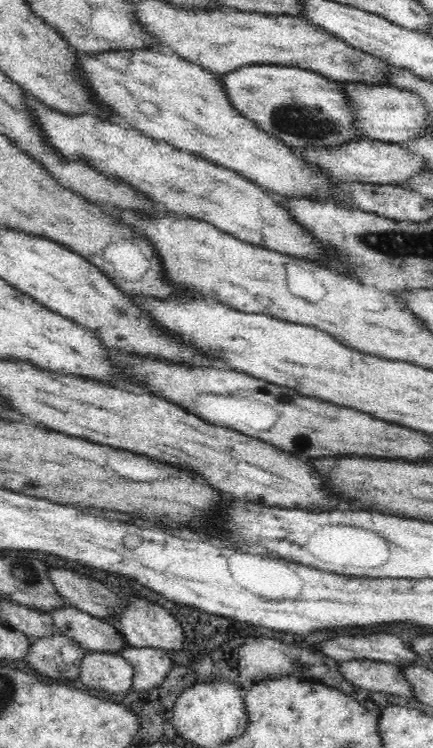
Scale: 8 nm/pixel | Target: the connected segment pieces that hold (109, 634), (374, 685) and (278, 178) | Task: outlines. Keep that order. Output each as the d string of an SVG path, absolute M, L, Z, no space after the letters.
M73 605L50 608L46 613L52 617L54 632L73 638L85 650L111 650L119 652L126 643L124 636L108 621L78 610Z
M352 658L338 661L338 671L353 686L369 691L398 694L404 698L414 697L408 681L395 664L370 660L369 658Z
M74 48L74 53L76 53L76 68L72 70L74 75L78 75L80 77L80 81L82 81L82 85L88 88L88 93L92 93L92 99L98 103L98 105L107 112L107 114L111 114L118 121L123 122L125 125L134 127L138 129L144 136L153 138L157 141L164 141L172 146L175 146L177 149L185 150L189 153L194 153L201 159L206 159L207 161L213 162L217 165L222 165L227 169L232 169L236 171L243 177L250 179L253 182L257 182L260 186L264 186L264 188L268 188L272 192L276 194L281 194L284 197L300 197L300 196L311 196L316 200L332 200L332 190L336 188L336 184L338 182L332 181L332 179L328 179L324 173L320 175L320 171L316 169L316 167L312 167L310 163L304 163L304 159L302 157L296 156L296 152L292 151L290 147L287 147L282 141L278 141L278 139L268 135L268 133L264 133L262 129L258 129L258 125L254 122L250 121L248 118L241 116L234 107L232 107L232 103L228 101L228 95L224 93L224 87L222 87L222 83L216 79L216 75L207 71L200 65L194 64L192 62L185 61L181 57L176 54L168 53L164 50L155 50L148 48L122 48L122 50L104 50L104 52L96 52L96 54L86 54L80 50Z

